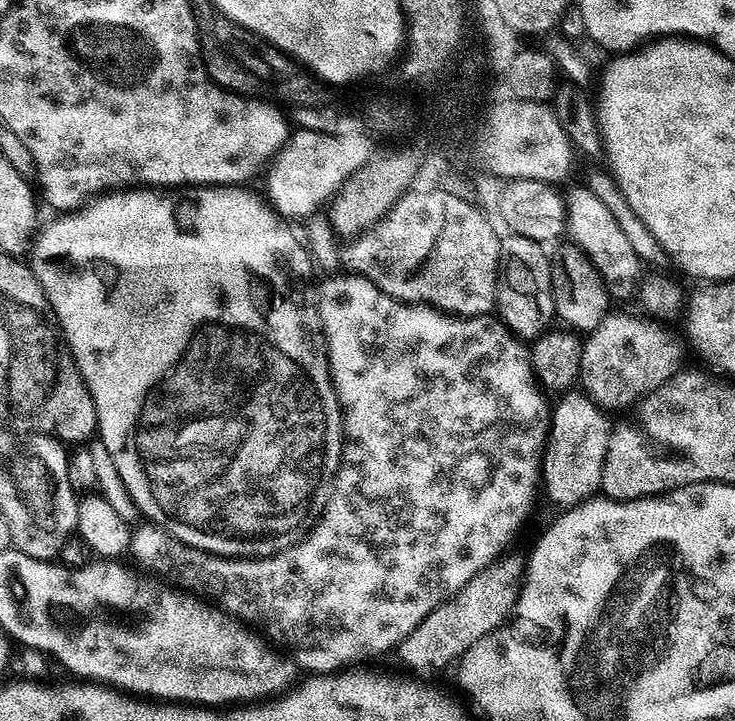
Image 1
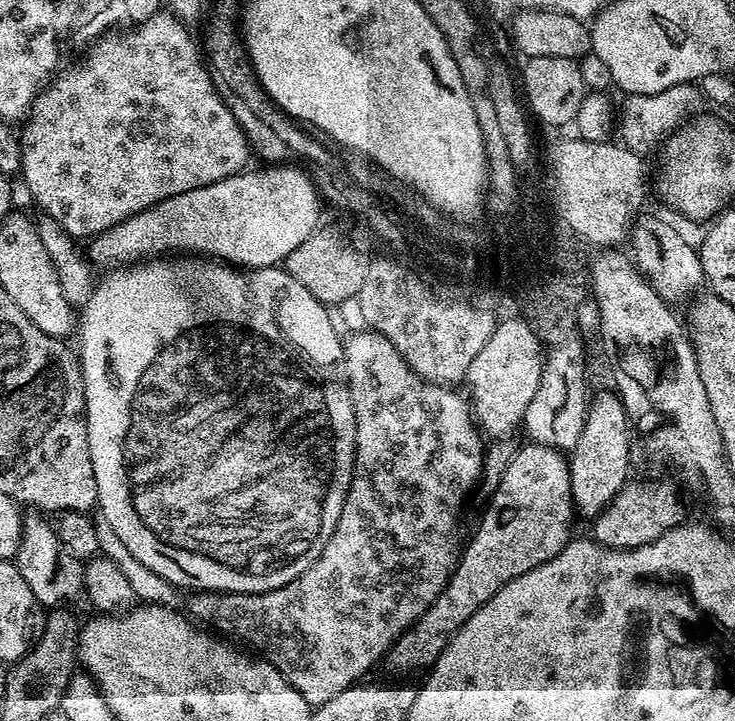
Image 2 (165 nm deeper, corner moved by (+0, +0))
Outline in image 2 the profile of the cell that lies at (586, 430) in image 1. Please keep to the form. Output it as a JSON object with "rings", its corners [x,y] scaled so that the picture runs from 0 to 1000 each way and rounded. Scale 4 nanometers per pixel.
{"rings":[[[722,619],[724,621],[709,620],[698,631],[698,638],[688,648],[688,655],[683,662],[683,669],[679,670],[676,682],[672,684],[667,692],[664,700],[664,713],[659,718],[656,734],[653,734],[648,746],[644,749],[642,756],[637,763],[630,764],[629,773],[624,775],[623,784],[619,786],[614,804],[610,806],[608,814],[604,816],[604,822],[582,842],[582,846],[577,856],[571,861],[563,865],[558,875],[552,877],[550,882],[540,889],[537,897],[525,911],[525,921],[529,921],[539,932],[566,932],[570,926],[578,926],[578,929],[586,928],[599,908],[604,906],[604,897],[610,895],[610,889],[620,881],[620,875],[624,874],[630,865],[641,857],[650,847],[652,843],[661,835],[667,835],[667,829],[672,829],[672,824],[678,824],[678,818],[683,818],[683,813],[688,813],[688,807],[694,807],[699,802],[705,802],[727,791],[729,785],[737,785],[743,779],[748,779],[748,774],[754,774],[754,768],[763,766],[773,755],[773,750],[780,748],[781,738],[778,738],[778,716],[781,717],[781,698],[778,691],[778,650],[776,648],[776,638],[771,638],[769,628],[759,621],[747,621],[744,619]]]}

